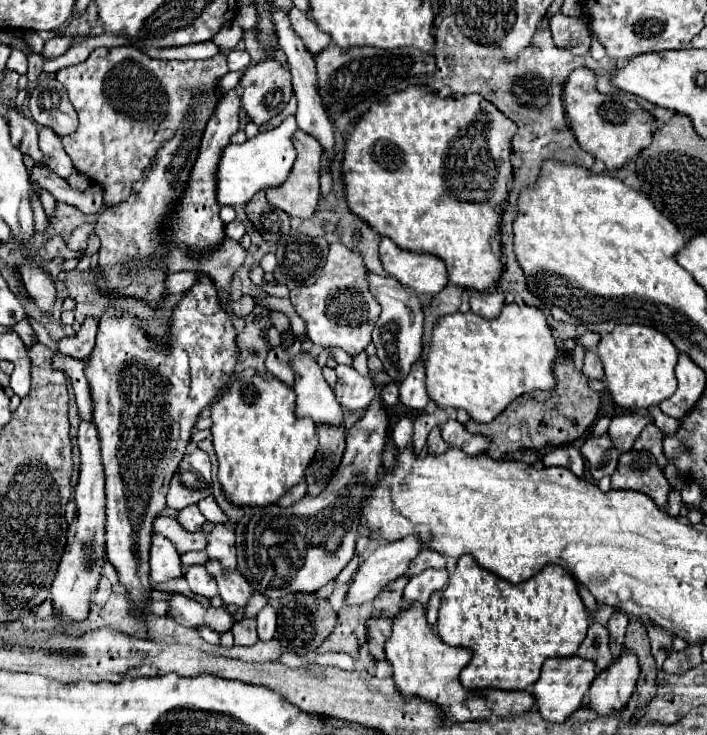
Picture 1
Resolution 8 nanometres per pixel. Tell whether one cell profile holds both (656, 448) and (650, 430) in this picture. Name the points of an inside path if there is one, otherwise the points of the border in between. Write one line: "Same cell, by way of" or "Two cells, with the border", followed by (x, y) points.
Same cell, by way of (655, 439)

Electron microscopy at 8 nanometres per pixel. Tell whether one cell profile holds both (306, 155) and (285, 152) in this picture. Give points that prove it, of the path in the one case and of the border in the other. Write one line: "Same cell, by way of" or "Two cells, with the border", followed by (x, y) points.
Two cells, with the border (266, 191), (267, 189), (274, 189), (283, 185), (286, 178), (291, 174), (297, 156), (294, 138), (298, 130)

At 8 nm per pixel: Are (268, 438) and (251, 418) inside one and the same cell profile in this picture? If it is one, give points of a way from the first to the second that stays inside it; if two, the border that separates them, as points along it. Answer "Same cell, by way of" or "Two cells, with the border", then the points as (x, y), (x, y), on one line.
Same cell, by way of (258, 428)

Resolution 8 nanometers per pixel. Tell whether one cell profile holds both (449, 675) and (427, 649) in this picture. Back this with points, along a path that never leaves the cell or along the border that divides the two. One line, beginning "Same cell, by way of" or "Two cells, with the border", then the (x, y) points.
Same cell, by way of (440, 662)

